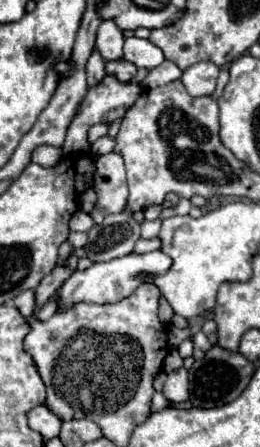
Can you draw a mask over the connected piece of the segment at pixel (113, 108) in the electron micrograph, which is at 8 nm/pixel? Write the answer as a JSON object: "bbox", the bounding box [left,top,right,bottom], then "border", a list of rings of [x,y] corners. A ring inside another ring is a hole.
{"bbox":[62,75,142,153],"border":[[[106,75],[104,81],[98,85],[98,87],[90,87],[84,101],[80,103],[80,109],[72,121],[72,125],[68,127],[68,133],[66,133],[66,141],[62,145],[62,149],[66,153],[76,153],[80,151],[82,147],[86,147],[86,133],[88,129],[94,125],[94,123],[108,123],[112,125],[116,119],[122,119],[124,113],[132,107],[132,103],[136,103],[136,97],[140,97],[142,89],[140,87],[132,87],[132,85],[124,85],[120,83],[116,77],[112,75]]]}

